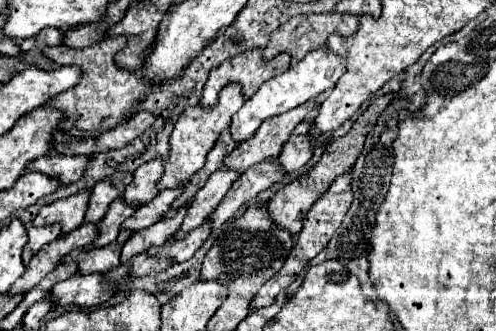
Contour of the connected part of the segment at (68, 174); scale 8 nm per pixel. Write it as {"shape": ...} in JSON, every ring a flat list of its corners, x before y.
{"shape":[[49,153,43,155,41,159,35,159,33,163,29,163,29,171,41,171,47,177,57,179,61,185,69,185,81,179,81,175,85,173,89,157,83,155,59,155,59,153]]}

